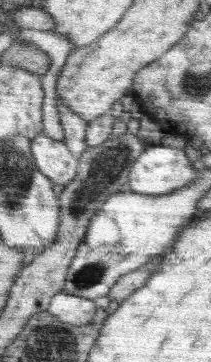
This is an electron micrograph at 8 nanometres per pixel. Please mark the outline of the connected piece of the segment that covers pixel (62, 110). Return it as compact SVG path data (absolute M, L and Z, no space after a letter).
M57 98L59 110L59 122L61 123L63 142L76 158L79 158L86 150L85 133L87 130L86 120L80 118L80 114L72 112L68 104L64 104Z

